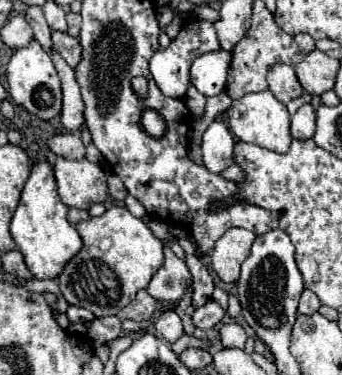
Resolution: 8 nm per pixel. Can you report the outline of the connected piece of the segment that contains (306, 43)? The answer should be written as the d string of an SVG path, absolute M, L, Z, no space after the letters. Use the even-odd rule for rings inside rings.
M299 33L299 35L295 35L295 41L297 41L297 45L299 45L299 49L301 49L303 53L309 53L309 51L315 49L315 39L313 39L309 33Z

